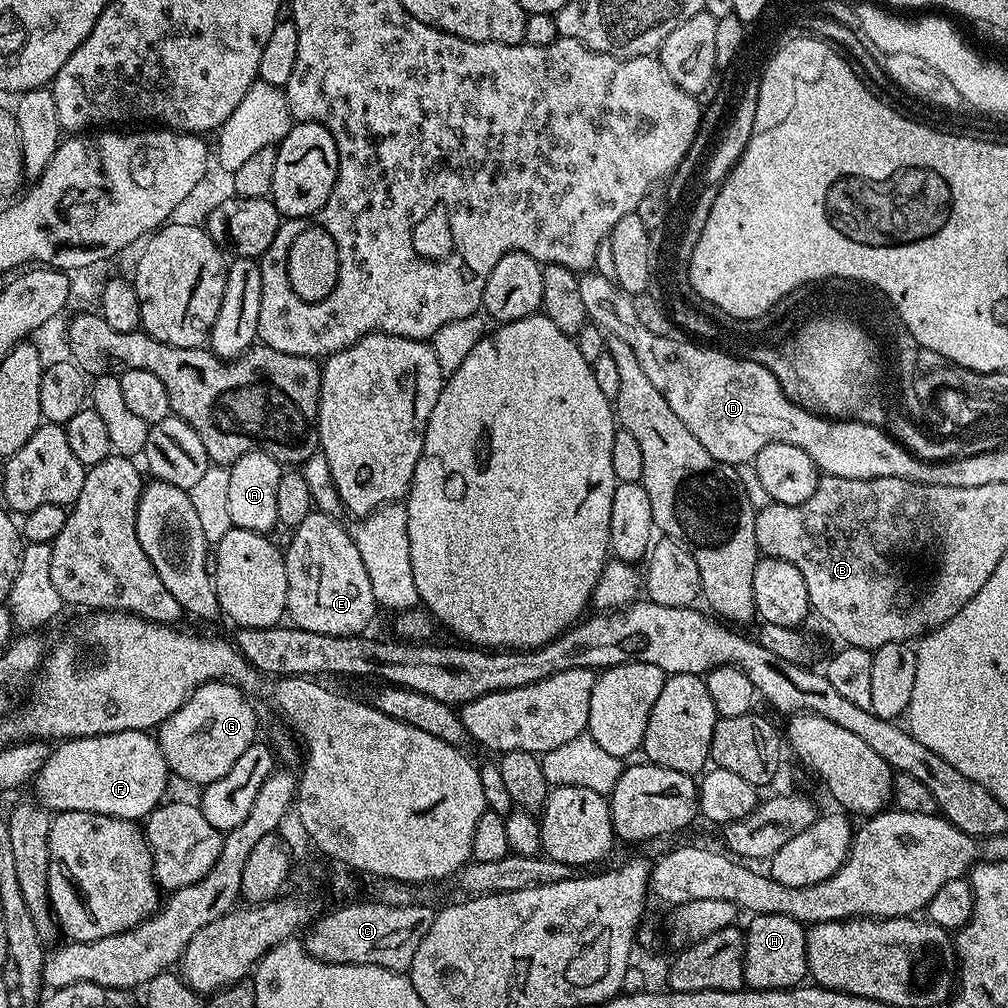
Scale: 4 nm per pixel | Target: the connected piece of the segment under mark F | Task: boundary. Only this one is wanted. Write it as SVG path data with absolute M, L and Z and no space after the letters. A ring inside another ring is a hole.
M122 730L114 734L87 736L57 743L49 751L42 770L34 777L35 799L53 813L83 810L106 814L123 820L143 821L165 799L170 773L168 763L160 749L160 741L151 731Z

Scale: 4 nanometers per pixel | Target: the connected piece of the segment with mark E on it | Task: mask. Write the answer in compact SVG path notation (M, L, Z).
M313 510L291 533L292 541L284 552L286 586L288 587L288 611L291 623L302 630L314 630L314 634L354 636L364 628L378 612L374 590L370 586L370 574L362 566L362 554L354 546L351 531L336 521L335 515Z

